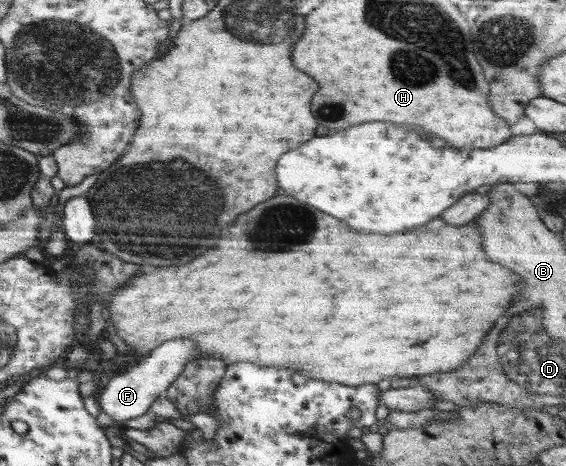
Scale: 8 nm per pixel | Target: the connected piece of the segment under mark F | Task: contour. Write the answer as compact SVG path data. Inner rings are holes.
M168 341L164 349L156 349L152 357L136 363L136 367L132 367L130 371L113 376L104 390L96 394L101 415L106 414L116 424L122 424L128 419L146 414L148 407L156 401L156 397L175 383L180 372L184 371L187 364L195 357L192 341Z

